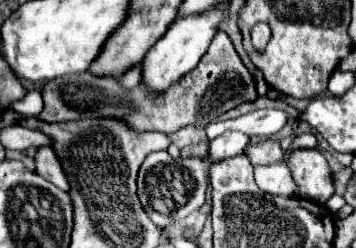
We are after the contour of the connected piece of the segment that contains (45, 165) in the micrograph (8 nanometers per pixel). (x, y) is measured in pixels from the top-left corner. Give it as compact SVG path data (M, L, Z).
M39 146L37 148L37 154L35 154L35 170L45 180L51 180L63 192L69 190L69 184L67 184L67 178L63 174L63 170L61 170L61 164L59 164L55 152L49 146Z

